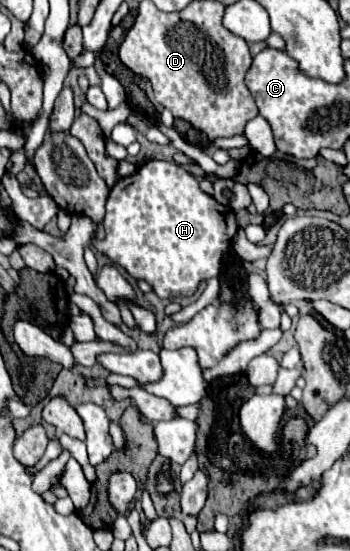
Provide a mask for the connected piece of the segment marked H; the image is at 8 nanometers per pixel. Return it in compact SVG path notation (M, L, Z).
M150 159L142 167L138 167L136 173L116 181L116 185L110 189L110 197L106 201L106 217L102 223L106 237L100 245L100 251L112 263L124 267L126 273L134 279L144 279L146 283L150 283L160 299L190 297L196 293L202 281L218 277L222 259L238 233L238 221L232 209L206 195L198 187L198 181L182 165L160 159Z

